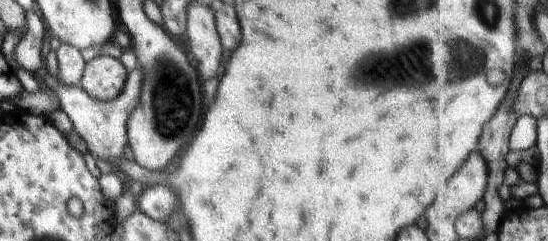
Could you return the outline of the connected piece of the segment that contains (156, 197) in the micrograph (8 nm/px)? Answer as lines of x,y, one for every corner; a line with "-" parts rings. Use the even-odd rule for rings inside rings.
151,185
149,189
142,190
137,197
135,208
153,219
153,221
165,222
165,219
177,210
175,193
163,185

